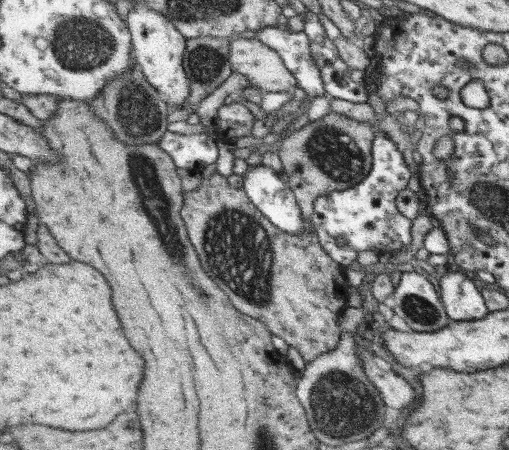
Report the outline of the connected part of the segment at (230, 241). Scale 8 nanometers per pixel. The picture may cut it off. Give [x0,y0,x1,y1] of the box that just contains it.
[182,172,350,364]

